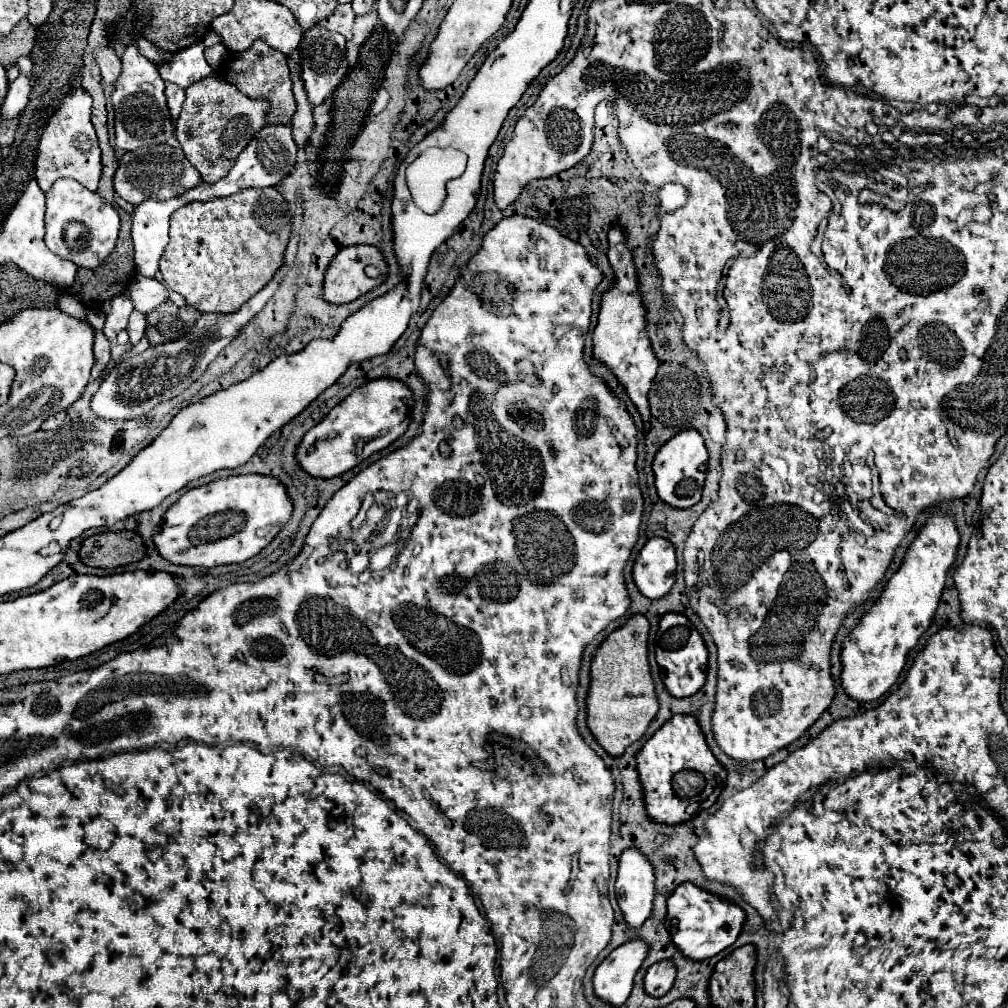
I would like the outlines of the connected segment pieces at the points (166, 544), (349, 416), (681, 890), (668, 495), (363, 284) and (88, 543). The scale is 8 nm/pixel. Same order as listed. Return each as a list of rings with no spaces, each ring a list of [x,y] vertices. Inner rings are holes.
[[[245,474],[245,476],[229,476],[205,486],[187,490],[165,514],[161,526],[153,532],[153,544],[159,556],[177,566],[201,566],[201,568],[215,568],[223,564],[241,564],[255,554],[259,554],[275,534],[285,526],[291,516],[291,500],[273,476],[259,476],[259,474]]]
[[[373,380],[353,390],[317,426],[313,426],[295,450],[299,466],[313,478],[335,478],[355,468],[373,452],[387,448],[409,426],[411,390],[399,380]],[[357,440],[363,440],[359,446]]]
[[[681,884],[673,896],[667,900],[665,928],[669,930],[671,942],[689,960],[707,960],[727,946],[731,946],[745,922],[745,912],[735,904],[729,904],[693,884]]]
[[[683,430],[665,442],[653,458],[653,476],[655,488],[661,502],[673,508],[691,508],[701,500],[699,486],[703,486],[707,470],[707,448],[697,430]]]
[[[349,246],[343,248],[329,264],[325,272],[321,298],[329,304],[347,304],[367,294],[369,288],[375,288],[383,278],[369,278],[365,274],[367,266],[385,270],[383,256],[377,248],[371,246]]]
[[[103,532],[83,540],[79,560],[95,568],[117,568],[145,556],[143,540],[135,532]]]

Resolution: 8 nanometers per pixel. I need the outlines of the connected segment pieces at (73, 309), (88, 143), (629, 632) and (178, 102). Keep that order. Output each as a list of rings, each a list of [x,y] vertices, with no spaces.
[[[63,294],[63,296],[59,296],[59,300],[57,300],[57,306],[65,312],[65,314],[69,314],[69,316],[75,316],[77,320],[83,320],[83,322],[87,322],[87,308],[79,302],[79,300],[73,300],[71,296],[67,296],[67,294]]]
[[[75,72],[73,90],[61,100],[59,110],[53,114],[39,140],[35,178],[43,192],[47,192],[49,186],[59,178],[73,178],[81,182],[85,188],[97,190],[101,178],[101,150],[97,144],[95,128],[91,124],[91,98],[87,96],[87,92],[83,92],[79,84],[81,84],[81,74]]]
[[[633,614],[621,628],[613,630],[591,658],[591,684],[587,692],[587,726],[597,744],[609,756],[621,756],[625,748],[637,742],[657,712],[657,696],[647,662],[649,622]]]
[[[167,82],[165,94],[167,94],[167,104],[169,104],[169,110],[171,110],[171,116],[173,116],[173,120],[177,120],[177,116],[181,112],[181,106],[185,102],[185,90],[177,84]]]

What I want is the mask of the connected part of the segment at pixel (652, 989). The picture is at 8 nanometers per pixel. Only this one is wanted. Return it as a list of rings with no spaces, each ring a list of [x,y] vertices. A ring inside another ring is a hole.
[[[667,960],[651,964],[645,978],[643,978],[645,992],[653,998],[665,996],[671,990],[673,982],[675,982],[675,966],[667,964]]]

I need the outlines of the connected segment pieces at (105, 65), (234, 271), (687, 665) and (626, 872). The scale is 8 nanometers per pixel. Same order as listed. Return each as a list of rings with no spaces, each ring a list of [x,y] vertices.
[[[97,46],[95,48],[95,62],[101,70],[101,78],[105,84],[115,84],[121,72],[121,60],[115,54],[113,46]]]
[[[277,188],[243,190],[235,196],[211,202],[191,202],[171,214],[169,244],[159,260],[159,270],[167,286],[173,292],[183,294],[187,304],[195,306],[199,312],[235,312],[281,268],[291,234],[291,222],[293,216],[289,212],[289,204],[277,192]]]
[[[669,612],[661,618],[657,630],[655,660],[663,670],[663,684],[671,696],[687,698],[699,692],[699,688],[703,686],[707,670],[707,648],[701,640],[701,634],[691,626],[691,622],[685,616]]]
[[[627,850],[621,856],[615,892],[623,920],[629,928],[639,928],[649,918],[655,898],[653,866],[641,852]]]

